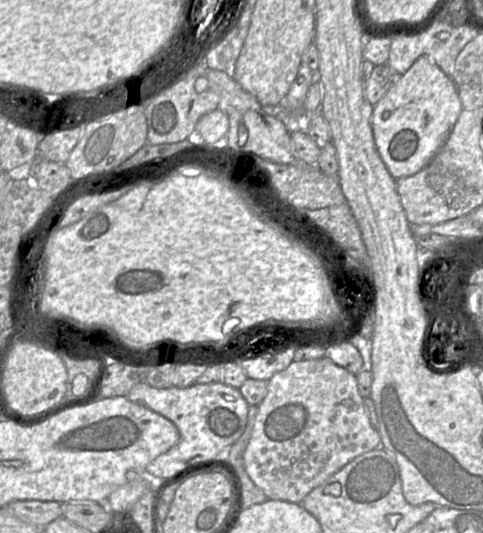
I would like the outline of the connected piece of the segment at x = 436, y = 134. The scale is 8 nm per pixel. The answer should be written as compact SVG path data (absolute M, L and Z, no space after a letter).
M428 55L420 56L404 74L397 75L396 82L373 106L372 113L375 146L391 177L399 181L400 177L414 175L426 167L443 147L462 110L463 106L453 79Z

